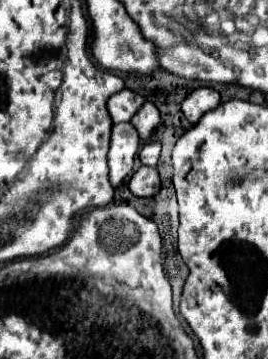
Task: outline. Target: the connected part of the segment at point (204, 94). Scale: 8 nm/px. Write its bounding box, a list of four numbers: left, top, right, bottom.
[181,87,221,125]

